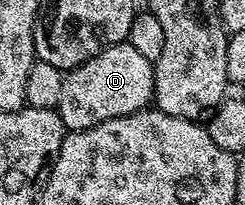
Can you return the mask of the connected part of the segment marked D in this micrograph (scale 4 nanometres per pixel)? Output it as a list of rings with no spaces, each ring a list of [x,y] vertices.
[[[129,42],[104,47],[89,61],[66,72],[61,85],[61,101],[57,108],[67,131],[89,129],[113,117],[132,115],[144,110],[155,94],[155,69],[153,64]]]

